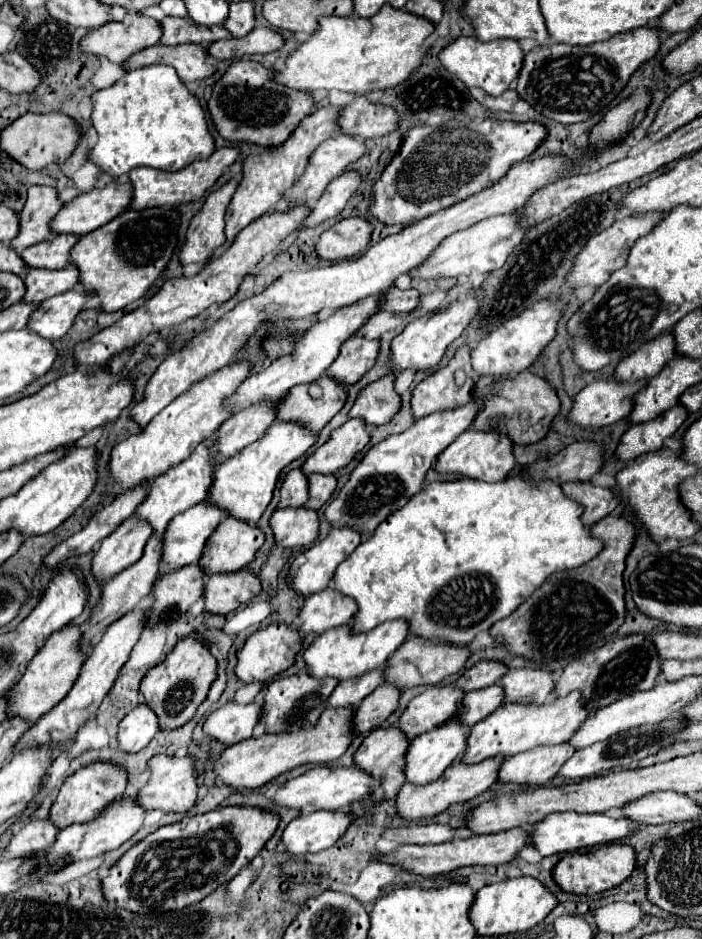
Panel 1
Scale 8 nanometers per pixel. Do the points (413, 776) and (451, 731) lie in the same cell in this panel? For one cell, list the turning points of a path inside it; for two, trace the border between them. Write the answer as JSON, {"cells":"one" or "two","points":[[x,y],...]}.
{"cells":"one","points":[[417,762]]}

